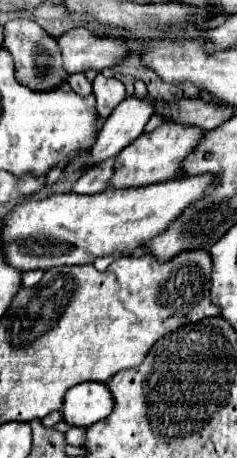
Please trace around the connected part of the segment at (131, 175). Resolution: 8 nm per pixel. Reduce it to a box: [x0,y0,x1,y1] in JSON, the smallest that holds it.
[110,122,202,188]

